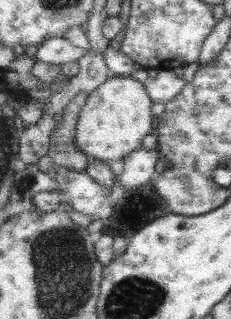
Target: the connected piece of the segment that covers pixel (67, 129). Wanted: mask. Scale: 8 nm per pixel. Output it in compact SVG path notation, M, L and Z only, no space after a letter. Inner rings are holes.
M81 92L72 97L69 105L62 113L62 119L51 135L51 148L48 158L56 166L64 166L77 171L86 172L90 163L90 156L78 147L78 128L81 110L87 103L88 94Z

